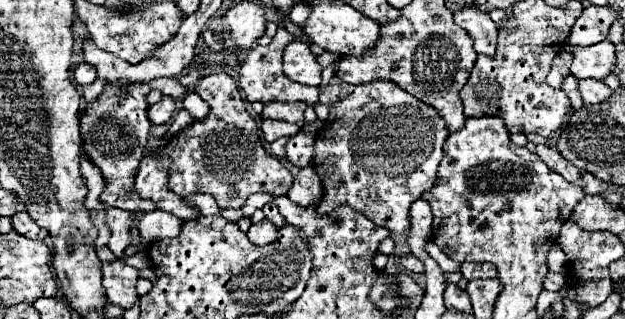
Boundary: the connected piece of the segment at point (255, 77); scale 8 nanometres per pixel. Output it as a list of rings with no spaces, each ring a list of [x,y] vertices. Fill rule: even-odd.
[[[284,21],[278,22],[278,30],[272,38],[271,43],[267,47],[255,47],[249,51],[249,57],[245,59],[239,71],[239,85],[246,93],[246,99],[251,103],[253,101],[263,101],[263,103],[271,103],[271,101],[305,101],[307,105],[317,103],[317,87],[303,85],[289,79],[283,72],[283,50],[285,47],[297,38],[290,34],[285,28]]]

